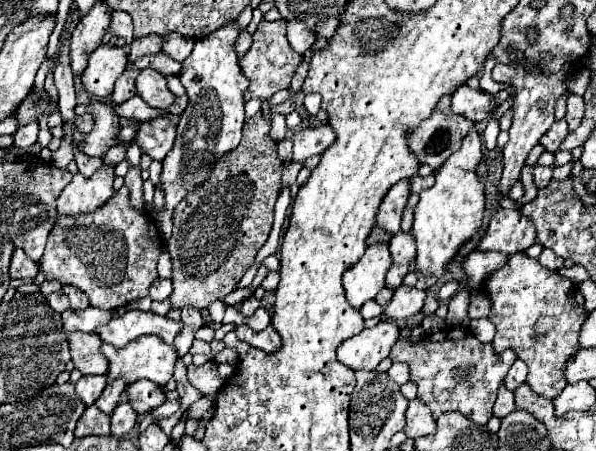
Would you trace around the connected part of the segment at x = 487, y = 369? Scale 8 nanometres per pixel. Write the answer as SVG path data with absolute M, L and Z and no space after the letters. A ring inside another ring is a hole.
M443 327L437 333L425 335L415 345L411 345L409 339L397 341L391 349L391 359L409 365L411 379L419 387L417 397L431 409L433 419L443 413L459 411L477 425L485 425L493 415L491 407L497 389L515 361L515 351L505 349L503 353L495 353L491 343L479 343L471 331L463 327Z

